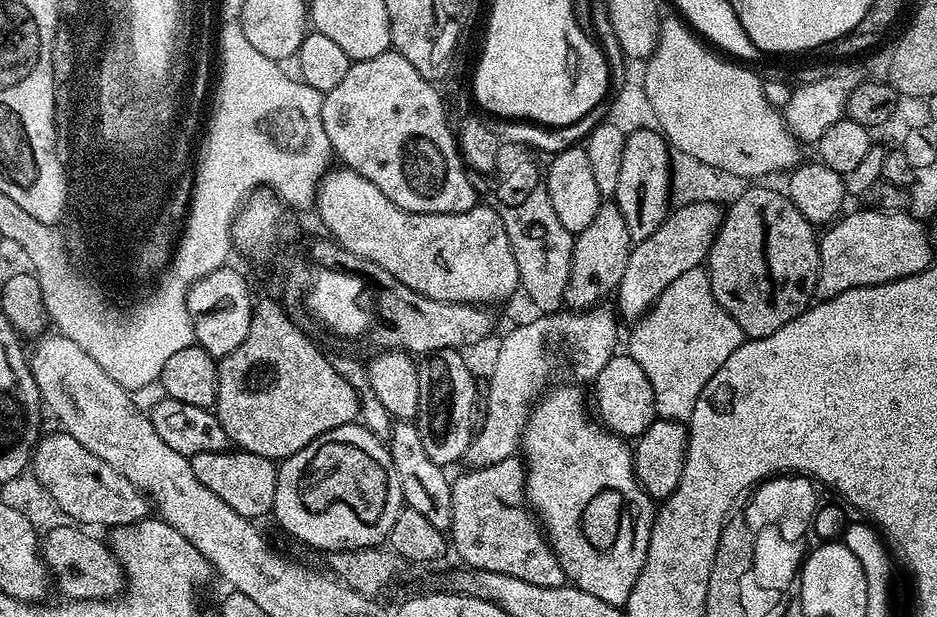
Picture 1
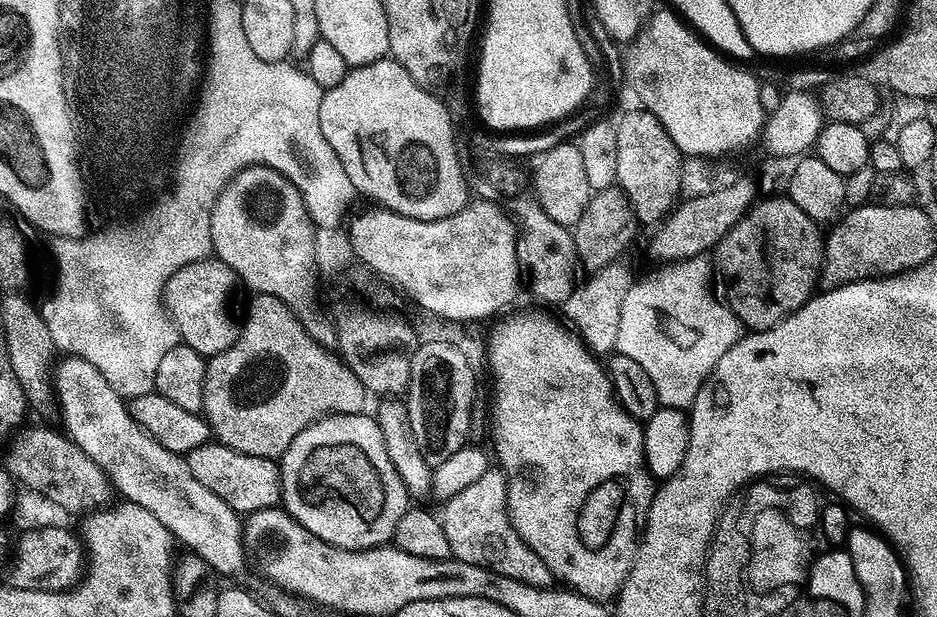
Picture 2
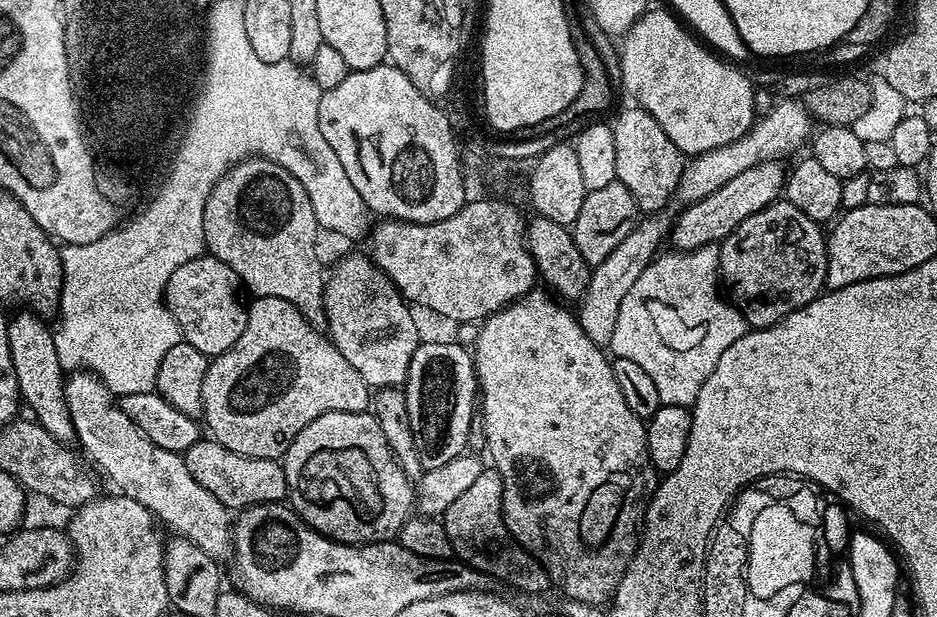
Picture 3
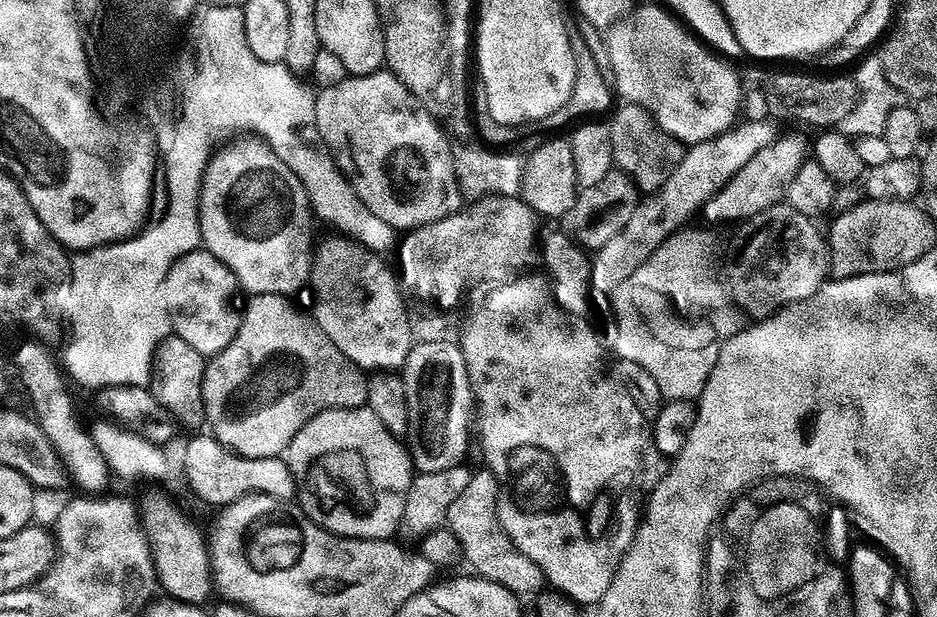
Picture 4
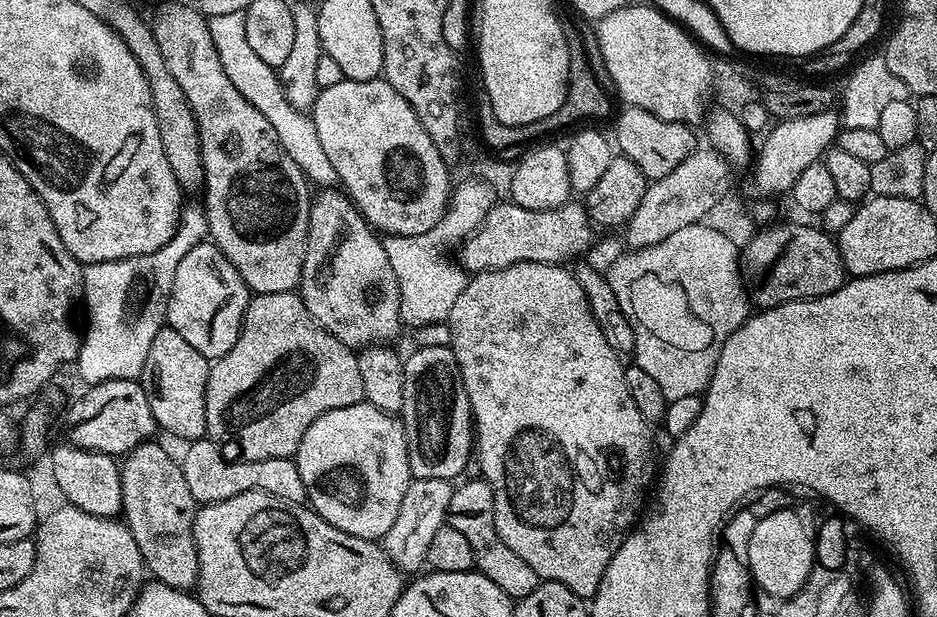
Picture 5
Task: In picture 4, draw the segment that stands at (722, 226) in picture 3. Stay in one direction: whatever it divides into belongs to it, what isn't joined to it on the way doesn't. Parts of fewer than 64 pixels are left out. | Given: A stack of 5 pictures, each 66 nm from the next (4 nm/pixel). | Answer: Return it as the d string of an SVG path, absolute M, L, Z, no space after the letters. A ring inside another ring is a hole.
M792 132L789 136L777 135L771 144L762 146L718 194L714 194L704 203L702 216L708 220L740 220L747 222L758 213L764 212L770 206L781 203L788 195L790 178L798 174L798 170L810 156L810 140L798 133Z

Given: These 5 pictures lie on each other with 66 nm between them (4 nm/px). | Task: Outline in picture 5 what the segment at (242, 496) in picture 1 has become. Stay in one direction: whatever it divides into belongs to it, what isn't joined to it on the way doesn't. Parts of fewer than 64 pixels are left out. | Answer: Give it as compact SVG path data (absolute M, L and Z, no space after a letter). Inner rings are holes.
M211 439L191 441L184 452L184 460L179 461L180 469L184 472L186 486L190 486L190 494L197 505L222 502L226 498L234 498L234 494L243 492L268 492L291 504L304 504L308 499L302 486L302 477L298 474L298 466L292 458L266 458L265 460L224 460L224 456L216 448Z

